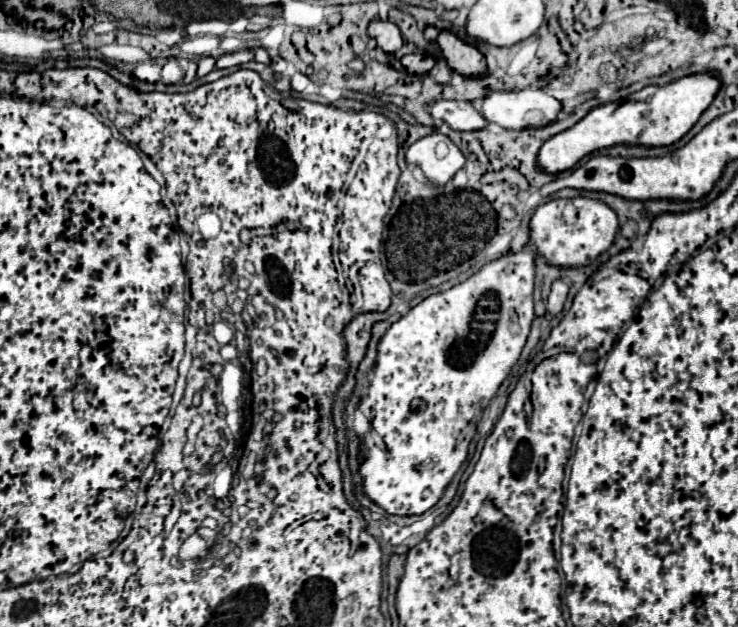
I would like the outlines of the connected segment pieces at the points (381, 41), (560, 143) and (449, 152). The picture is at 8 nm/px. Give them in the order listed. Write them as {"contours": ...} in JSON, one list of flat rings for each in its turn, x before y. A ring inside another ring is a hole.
{"contours":[[[374,19,368,27,368,35,378,43,378,47,388,53,388,55,394,55,396,51,402,49,404,45,404,39,400,35,400,29,392,23,392,21,380,21,380,19]],[[702,73,702,75,692,75,692,77,672,81,670,85,664,85,664,87,650,85,630,95,624,101,600,105,592,109,574,127,548,139,538,151,538,167,542,173,556,175,556,173,572,169,584,155,590,155,592,151,598,151,598,149,608,149,612,145,620,145,620,143,630,145,630,147,672,145,692,129,698,117,712,103,718,89,720,89,718,77,714,77,712,73]],[[432,133,406,151,406,163,420,167,432,185,442,187,466,165,466,157,446,135]]]}

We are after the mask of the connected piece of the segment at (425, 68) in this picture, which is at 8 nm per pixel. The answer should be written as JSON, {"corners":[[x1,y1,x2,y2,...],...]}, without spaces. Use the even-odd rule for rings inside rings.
{"corners":[[420,53,404,55,400,63,406,69,406,73,418,73,418,75,426,75,434,67,434,59,428,55,420,55]]}

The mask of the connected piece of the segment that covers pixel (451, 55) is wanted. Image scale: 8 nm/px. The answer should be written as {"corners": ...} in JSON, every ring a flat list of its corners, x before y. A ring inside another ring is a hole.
{"corners":[[442,31,438,35,438,45,454,73,464,77,482,77,488,71,484,55,476,47,460,41,456,35]]}

